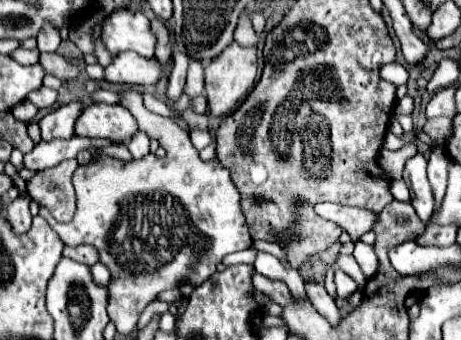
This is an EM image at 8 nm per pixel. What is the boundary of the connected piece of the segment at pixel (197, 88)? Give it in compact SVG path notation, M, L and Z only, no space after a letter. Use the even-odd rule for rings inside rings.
M191 60L184 91L188 95L204 95L204 66L199 60Z

